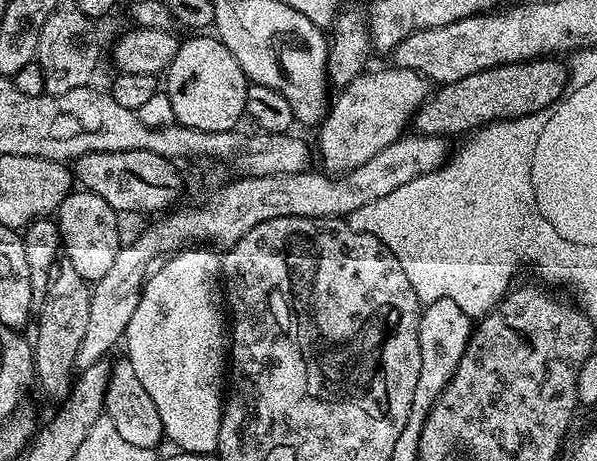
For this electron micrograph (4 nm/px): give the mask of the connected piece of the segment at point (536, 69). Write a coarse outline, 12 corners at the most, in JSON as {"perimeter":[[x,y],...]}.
{"perimeter":[[558,59],[438,85],[412,125],[453,139],[544,111],[568,89]]}

